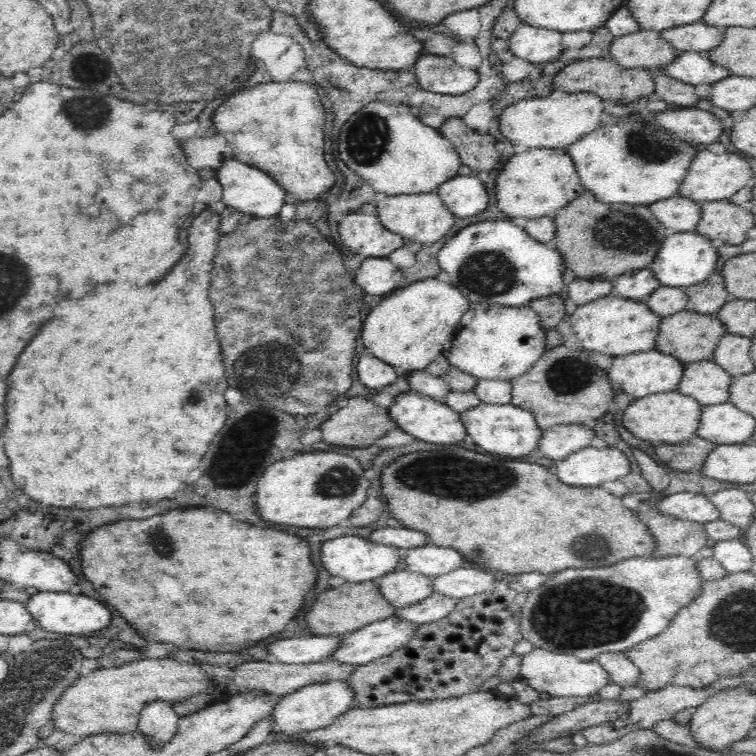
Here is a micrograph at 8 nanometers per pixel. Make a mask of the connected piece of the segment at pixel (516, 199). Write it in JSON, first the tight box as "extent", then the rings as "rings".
{"extent":[494,148,585,218],"rings":[[[529,148],[522,154],[512,155],[512,158],[504,164],[500,170],[500,176],[496,176],[494,182],[494,198],[496,208],[506,218],[542,218],[550,216],[556,210],[564,208],[568,202],[572,202],[585,188],[580,186],[574,163],[564,150],[554,148]]]}

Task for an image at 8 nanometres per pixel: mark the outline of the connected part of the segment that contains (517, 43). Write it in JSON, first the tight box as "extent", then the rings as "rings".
{"extent":[509,24,562,64],"rings":[[[523,24],[510,36],[509,49],[516,58],[534,64],[548,62],[562,54],[560,37],[558,31]]]}

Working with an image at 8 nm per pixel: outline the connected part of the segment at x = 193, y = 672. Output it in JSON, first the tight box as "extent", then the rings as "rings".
{"extent":[51,660,208,736],"rings":[[[136,660],[119,667],[98,667],[88,673],[80,675],[70,686],[67,686],[56,701],[51,714],[51,723],[56,730],[64,734],[88,736],[90,733],[112,732],[125,733],[136,730],[142,707],[154,699],[166,700],[174,704],[177,700],[188,698],[208,685],[206,674],[202,674],[194,664],[184,664],[178,660]]]}

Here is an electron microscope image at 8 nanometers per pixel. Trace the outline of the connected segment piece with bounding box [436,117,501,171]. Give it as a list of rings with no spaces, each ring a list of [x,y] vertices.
[[[448,117],[439,127],[436,128],[439,133],[448,139],[459,154],[461,164],[469,166],[472,171],[492,170],[499,164],[500,149],[495,142],[495,138],[490,134],[480,134],[472,130],[460,117]]]

